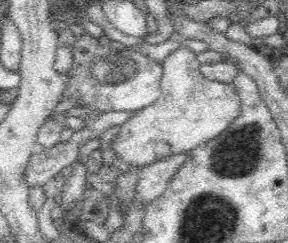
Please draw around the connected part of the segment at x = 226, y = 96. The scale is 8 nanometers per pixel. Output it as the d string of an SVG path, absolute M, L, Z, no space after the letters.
M186 39L178 41L172 51L162 59L164 91L142 111L138 111L114 137L112 149L128 165L146 165L172 153L196 149L230 129L244 113L244 95L232 83L208 81L200 75L200 59L186 47Z

